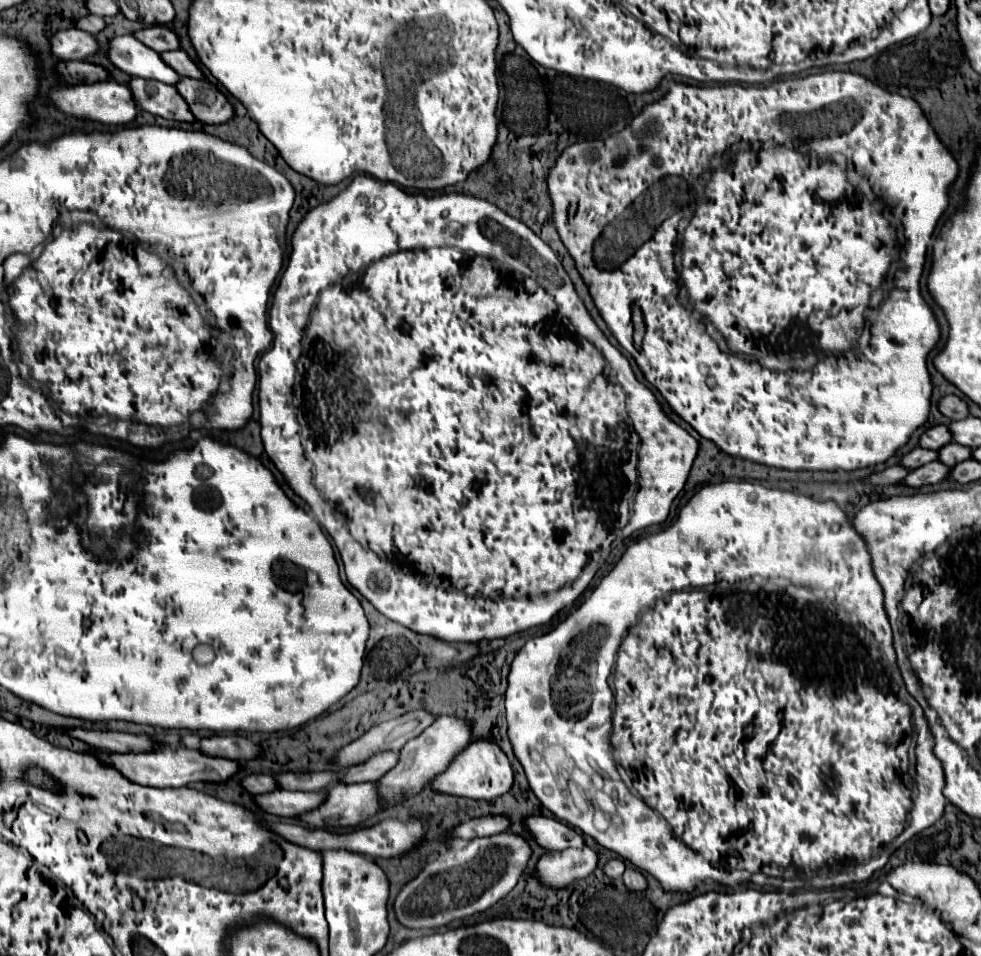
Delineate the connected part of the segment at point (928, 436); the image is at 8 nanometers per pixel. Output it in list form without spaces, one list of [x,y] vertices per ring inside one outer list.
[[[933,426],[919,436],[919,446],[927,450],[937,450],[943,444],[949,444],[949,440],[951,440],[951,432],[947,432],[947,426]]]

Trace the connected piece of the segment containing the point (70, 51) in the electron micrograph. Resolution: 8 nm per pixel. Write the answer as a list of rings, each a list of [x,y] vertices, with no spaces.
[[[77,28],[59,30],[49,40],[49,50],[59,60],[85,60],[97,52],[95,36],[89,32],[79,32]]]

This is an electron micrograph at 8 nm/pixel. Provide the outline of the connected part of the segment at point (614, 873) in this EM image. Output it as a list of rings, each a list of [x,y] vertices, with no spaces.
[[[609,860],[603,866],[603,874],[609,876],[609,878],[621,878],[623,870],[625,870],[625,862],[623,860]]]

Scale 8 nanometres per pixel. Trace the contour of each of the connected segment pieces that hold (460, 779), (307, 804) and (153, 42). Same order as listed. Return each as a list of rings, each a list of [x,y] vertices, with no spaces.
[[[487,740],[471,742],[447,768],[447,772],[439,774],[431,784],[439,788],[439,792],[451,792],[455,796],[479,798],[479,800],[495,800],[505,794],[513,784],[513,768],[503,750]]]
[[[271,790],[265,794],[253,796],[255,804],[273,816],[293,818],[299,812],[317,808],[325,800],[325,792],[289,792],[289,790]]]
[[[149,26],[149,28],[141,28],[137,32],[133,32],[133,36],[147,44],[149,48],[153,48],[155,52],[167,52],[167,50],[177,50],[179,48],[179,38],[175,36],[175,32],[171,32],[165,26]]]

